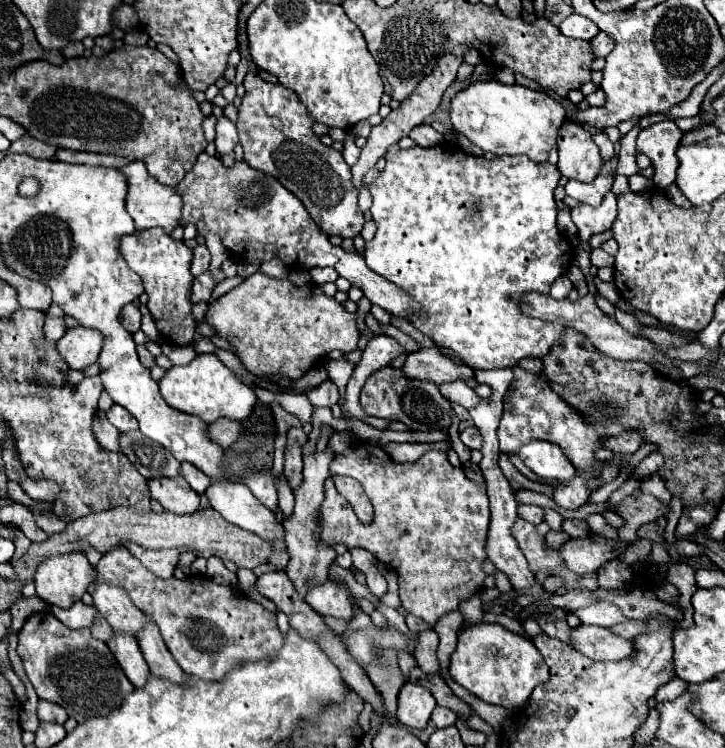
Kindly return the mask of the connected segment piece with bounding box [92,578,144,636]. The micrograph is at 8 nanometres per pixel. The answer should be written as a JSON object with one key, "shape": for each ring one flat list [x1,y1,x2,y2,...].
{"shape":[[98,578,94,580,94,586,94,608,108,620,108,624,114,630,130,632,136,636,136,632,144,626,144,614,128,598,128,592,120,586,106,584]]}

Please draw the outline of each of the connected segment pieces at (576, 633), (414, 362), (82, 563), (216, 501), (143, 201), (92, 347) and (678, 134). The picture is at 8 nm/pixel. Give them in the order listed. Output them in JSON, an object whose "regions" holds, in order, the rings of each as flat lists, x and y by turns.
{"regions":[[[584,626,572,630,572,648,582,652,592,660,624,660,634,654,632,640,620,638,618,634,610,634,608,628,600,626]],[[428,348,408,354,402,370,408,378,428,380,438,386,444,382,454,382,474,376,474,370,470,370,468,366,456,366,450,358,440,354,438,348]],[[84,552,46,558,34,574,36,594,54,606,70,608,94,580,94,568]],[[228,480,214,482,208,486,206,496,210,506,228,522,250,530,264,540,284,538,282,524,244,484,234,484]],[[132,162,124,168,120,168,128,176,128,198,126,198,126,210,132,216,136,230,148,230,154,226,164,228,168,234,180,226,182,220,182,196,166,184,160,184,156,178,152,178,144,166,144,162]],[[70,328,66,334,58,340,58,352,74,370,84,370,90,364,98,360,98,354,102,350,102,334,92,328]],[[664,120,658,124,652,124,644,130,640,130,636,146,642,154,646,154,656,172,654,172,654,184,658,188,668,188,676,180,676,170,678,170,678,160,676,160,676,150,680,146,684,132,676,126,672,120]]]}

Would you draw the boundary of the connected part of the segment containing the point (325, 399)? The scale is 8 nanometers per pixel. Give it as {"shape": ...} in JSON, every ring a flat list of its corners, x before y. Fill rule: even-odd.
{"shape":[[324,380,324,382,318,384,316,388,308,390,306,396,308,396,308,400,310,400,314,406,334,406,334,404,338,404,338,400,340,400,338,386,336,386,332,380]]}

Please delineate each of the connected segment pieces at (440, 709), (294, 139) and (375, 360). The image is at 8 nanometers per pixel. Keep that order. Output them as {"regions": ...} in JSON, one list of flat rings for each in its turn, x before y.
{"regions":[[[436,706,434,712,432,712,432,722,438,726,438,728,448,728,448,726,454,726,456,722,456,714,444,706]],[[254,62,248,64,244,88,246,96,238,108,236,128,246,164,274,176,292,194,296,194,324,234,340,234,342,238,358,236,364,226,364,214,356,204,358,194,352,186,350,166,338,150,324,146,314,134,314,118,296,98,296,92,284,88,282,84,270,84,258,78]],[[384,334,370,338,370,342,368,342,366,350,362,352,362,358,356,364,354,374,352,374,352,378,348,380,348,386,346,386,344,408,350,414,350,418,366,420,368,414,364,414,364,408,360,406,360,400,358,400,366,378,370,378,370,374,374,374,376,370,390,366,390,362,396,360,398,356,402,356,402,354,406,354,406,348,396,338,390,338,390,336,384,336]]]}

